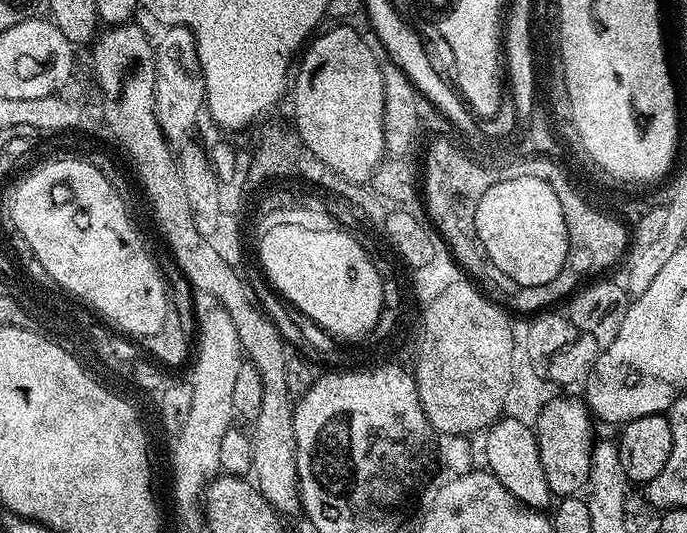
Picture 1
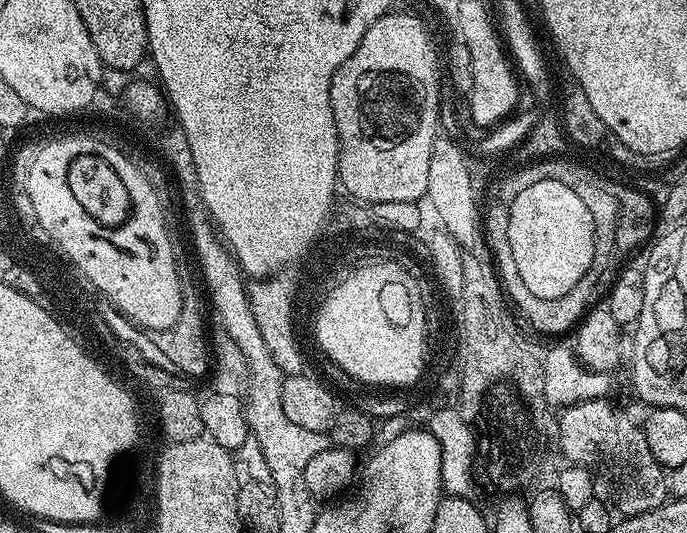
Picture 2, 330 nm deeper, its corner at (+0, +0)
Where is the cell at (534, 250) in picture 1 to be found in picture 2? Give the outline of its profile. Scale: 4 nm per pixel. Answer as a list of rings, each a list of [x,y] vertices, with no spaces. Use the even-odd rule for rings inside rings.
[[[556,181],[534,182],[534,186],[526,186],[518,198],[514,198],[514,206],[510,206],[510,226],[508,227],[510,254],[514,254],[514,262],[518,265],[521,276],[530,294],[538,294],[538,298],[557,300],[562,298],[587,274],[594,266],[592,259],[597,259],[596,223],[590,218],[590,210],[583,201],[582,195],[573,185]]]

